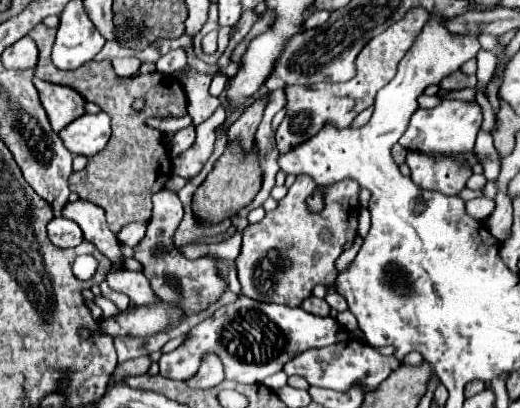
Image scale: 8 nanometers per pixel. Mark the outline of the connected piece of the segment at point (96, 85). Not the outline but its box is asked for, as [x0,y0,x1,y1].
[29,24,188,234]

